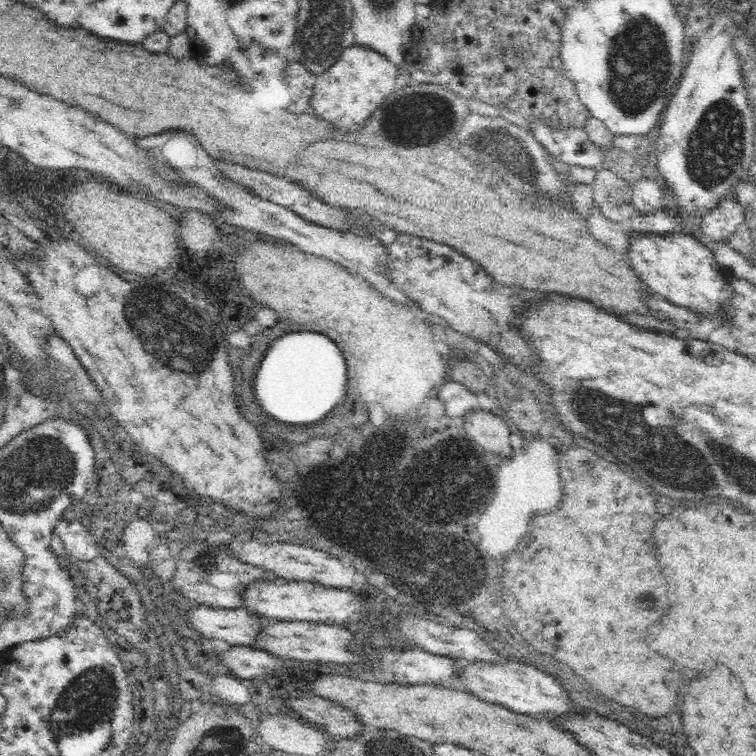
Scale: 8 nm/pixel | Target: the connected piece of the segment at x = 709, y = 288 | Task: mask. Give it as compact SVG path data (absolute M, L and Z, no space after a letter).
M673 231L664 236L636 235L632 240L632 252L630 260L633 269L641 282L646 282L646 288L652 294L660 294L662 299L670 300L676 306L694 314L700 321L719 321L723 326L734 326L734 290L722 272L722 265L716 258L716 250L713 247L702 244L702 240L692 237L688 232Z

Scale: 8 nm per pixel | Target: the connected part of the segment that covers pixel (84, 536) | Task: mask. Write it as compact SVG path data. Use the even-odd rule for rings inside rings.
M63 517L55 526L55 530L66 552L78 556L80 560L92 560L96 556L96 548L90 534L78 521L66 520Z

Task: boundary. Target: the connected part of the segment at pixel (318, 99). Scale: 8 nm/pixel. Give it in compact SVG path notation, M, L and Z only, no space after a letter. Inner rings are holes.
M354 45L342 54L332 68L326 70L326 74L317 78L310 100L314 116L336 126L342 136L350 136L360 132L378 106L393 94L397 66L374 50Z

